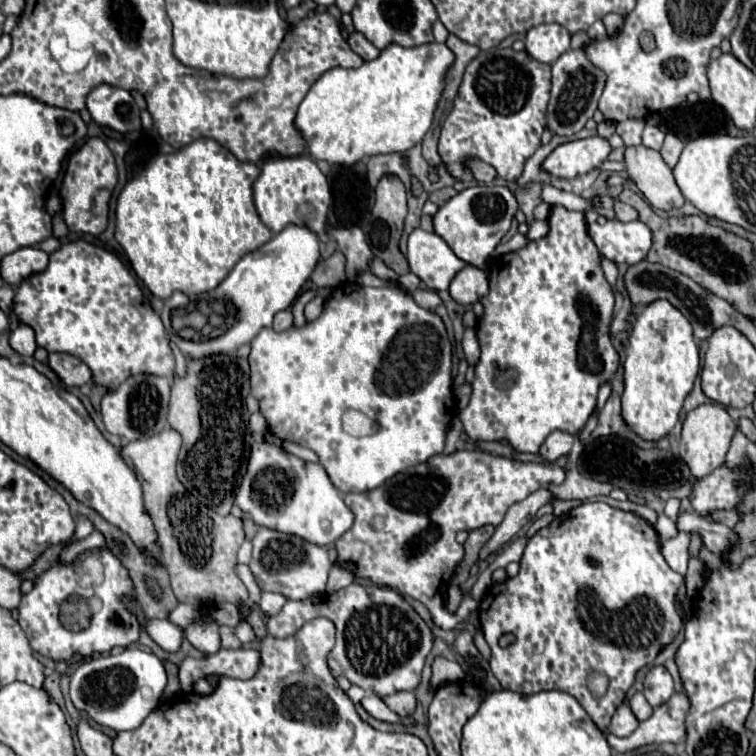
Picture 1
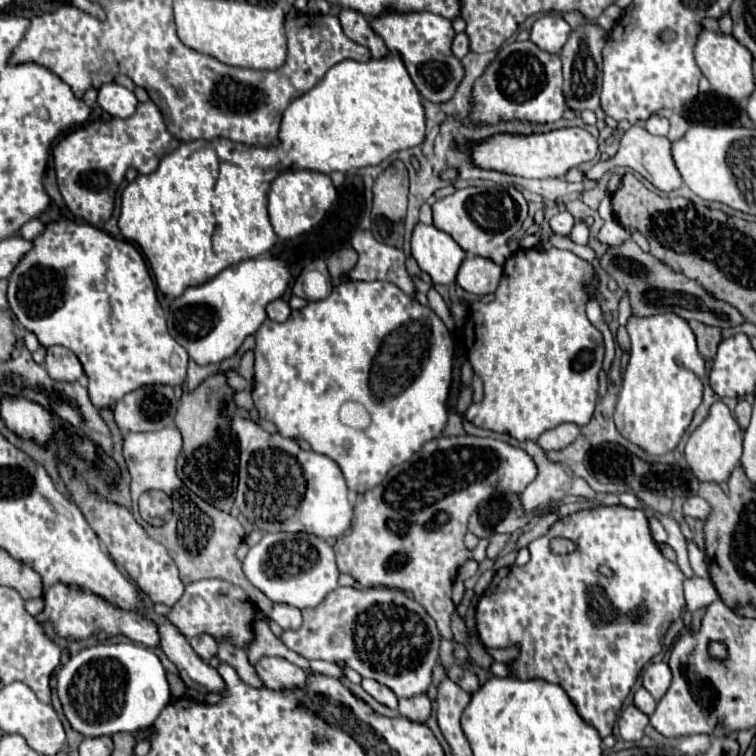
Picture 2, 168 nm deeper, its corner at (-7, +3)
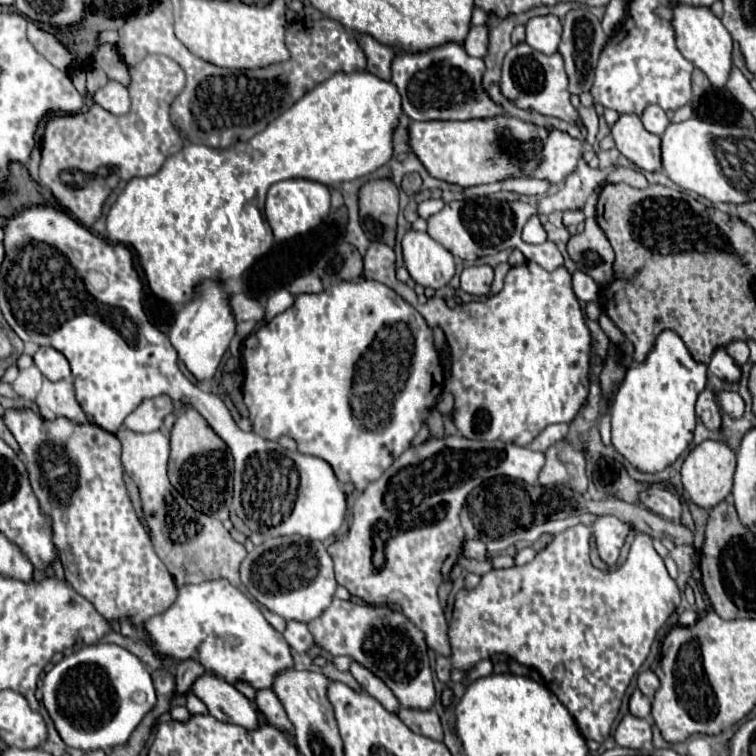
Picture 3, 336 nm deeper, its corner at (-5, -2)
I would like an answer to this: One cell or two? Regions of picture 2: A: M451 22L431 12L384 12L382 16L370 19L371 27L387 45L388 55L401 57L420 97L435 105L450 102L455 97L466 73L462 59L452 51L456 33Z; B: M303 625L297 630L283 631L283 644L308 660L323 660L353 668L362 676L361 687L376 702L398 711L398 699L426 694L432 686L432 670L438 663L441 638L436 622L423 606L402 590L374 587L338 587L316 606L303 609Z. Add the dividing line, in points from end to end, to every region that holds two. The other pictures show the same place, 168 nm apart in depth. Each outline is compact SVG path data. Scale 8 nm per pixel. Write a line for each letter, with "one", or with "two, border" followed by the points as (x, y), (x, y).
A: one
B: two, border (362, 678), (371, 677), (383, 683), (398, 698)

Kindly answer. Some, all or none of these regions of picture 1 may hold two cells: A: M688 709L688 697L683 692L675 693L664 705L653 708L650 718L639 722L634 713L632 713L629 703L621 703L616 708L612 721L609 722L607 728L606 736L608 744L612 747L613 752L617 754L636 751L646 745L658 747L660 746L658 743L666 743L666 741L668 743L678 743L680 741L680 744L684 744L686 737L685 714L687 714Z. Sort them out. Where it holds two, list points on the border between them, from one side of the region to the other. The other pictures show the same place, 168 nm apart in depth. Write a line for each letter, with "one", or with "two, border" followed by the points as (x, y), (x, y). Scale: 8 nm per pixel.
A: two, border (639, 722), (625, 736), (607, 733)

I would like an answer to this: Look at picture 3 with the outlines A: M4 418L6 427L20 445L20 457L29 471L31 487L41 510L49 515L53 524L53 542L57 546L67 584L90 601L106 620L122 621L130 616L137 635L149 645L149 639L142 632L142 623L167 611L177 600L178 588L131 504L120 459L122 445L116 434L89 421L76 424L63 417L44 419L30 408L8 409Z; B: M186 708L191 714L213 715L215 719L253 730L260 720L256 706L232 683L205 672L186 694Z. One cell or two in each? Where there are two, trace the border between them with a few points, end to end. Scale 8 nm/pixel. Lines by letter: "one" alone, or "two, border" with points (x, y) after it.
A: one
B: two, border (190, 692), (205, 705), (208, 711)

